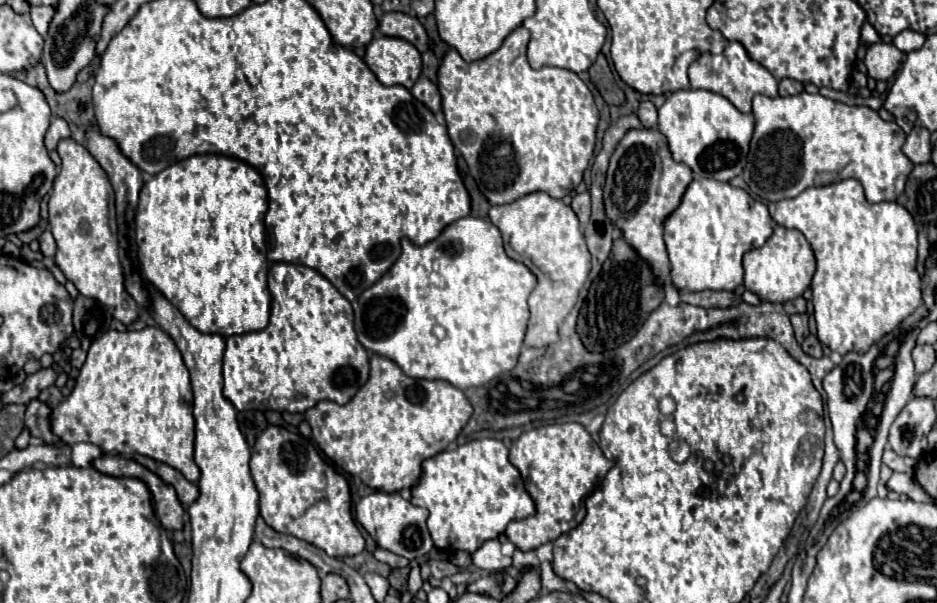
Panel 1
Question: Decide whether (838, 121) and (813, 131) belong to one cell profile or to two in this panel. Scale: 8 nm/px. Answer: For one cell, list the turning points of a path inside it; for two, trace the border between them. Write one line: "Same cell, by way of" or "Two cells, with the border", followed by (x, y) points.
Same cell, by way of (825, 129)

